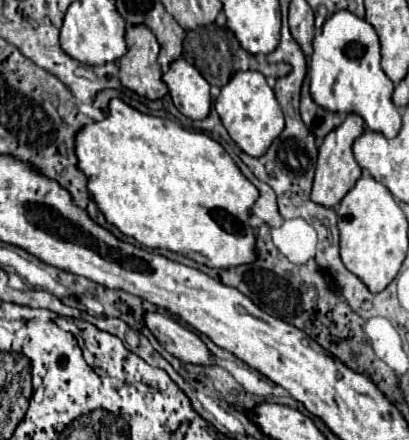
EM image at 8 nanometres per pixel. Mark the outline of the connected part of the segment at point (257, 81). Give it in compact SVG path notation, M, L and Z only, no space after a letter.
M253 70L237 72L223 88L219 98L215 100L215 110L221 116L223 126L227 128L231 140L249 156L263 156L267 146L281 134L283 130L283 112L279 102L275 100L273 90L265 82L265 76Z

